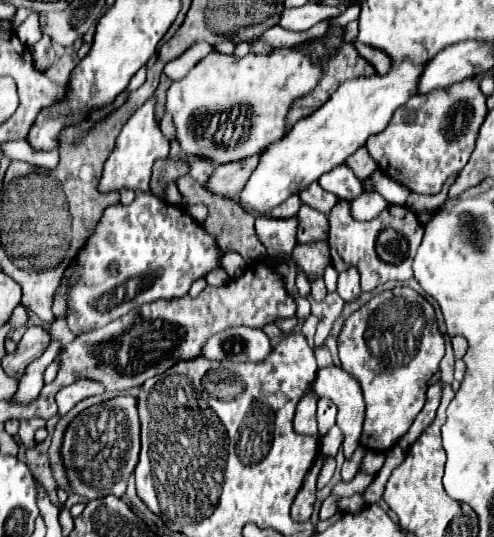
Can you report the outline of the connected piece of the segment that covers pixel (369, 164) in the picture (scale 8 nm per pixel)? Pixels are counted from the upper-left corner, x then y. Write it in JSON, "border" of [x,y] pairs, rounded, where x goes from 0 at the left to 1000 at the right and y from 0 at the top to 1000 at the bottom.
{"border":[[[739,274],[723,277],[723,281],[702,296],[700,305],[731,335],[743,333],[743,330],[763,315],[759,300],[751,300],[751,292],[747,292],[747,285],[743,285]]]}

